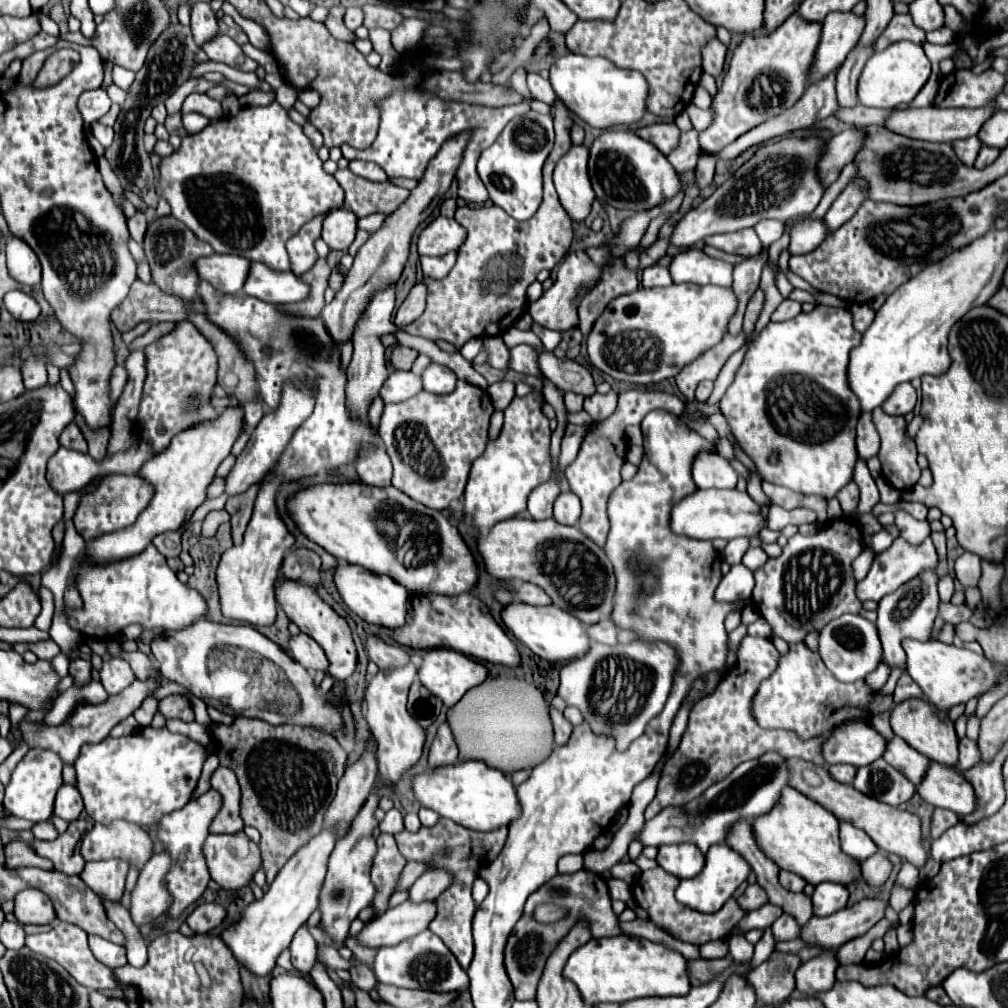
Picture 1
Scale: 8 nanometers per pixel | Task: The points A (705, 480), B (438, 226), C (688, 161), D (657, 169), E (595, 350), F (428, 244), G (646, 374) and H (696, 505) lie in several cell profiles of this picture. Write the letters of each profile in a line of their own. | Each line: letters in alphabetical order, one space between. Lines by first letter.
A
B F
C
D
E G
H

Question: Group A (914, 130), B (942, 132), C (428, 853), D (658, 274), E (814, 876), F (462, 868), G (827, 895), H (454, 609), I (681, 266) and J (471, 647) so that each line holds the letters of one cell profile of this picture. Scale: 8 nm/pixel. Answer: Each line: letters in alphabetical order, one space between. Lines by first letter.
A B
C F
D
E
G
H J
I

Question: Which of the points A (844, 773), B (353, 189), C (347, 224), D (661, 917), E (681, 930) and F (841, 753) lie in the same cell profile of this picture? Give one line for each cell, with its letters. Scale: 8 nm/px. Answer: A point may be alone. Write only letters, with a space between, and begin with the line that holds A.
A
B
C
D E
F

